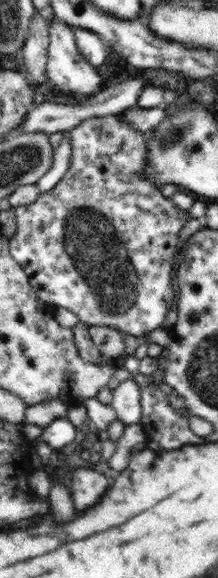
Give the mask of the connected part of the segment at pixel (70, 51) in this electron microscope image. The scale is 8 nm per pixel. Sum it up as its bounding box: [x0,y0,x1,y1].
[47,17,104,98]

